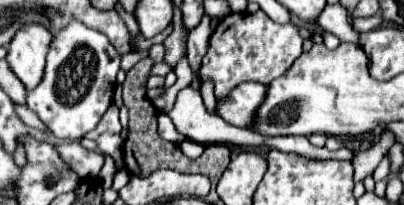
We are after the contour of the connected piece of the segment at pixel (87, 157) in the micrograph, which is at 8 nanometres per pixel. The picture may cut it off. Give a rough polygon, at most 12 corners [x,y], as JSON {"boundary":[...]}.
{"boundary":[[77,142],[55,150],[79,178],[95,178],[103,154]]}

